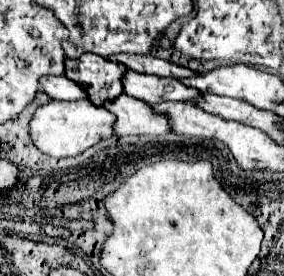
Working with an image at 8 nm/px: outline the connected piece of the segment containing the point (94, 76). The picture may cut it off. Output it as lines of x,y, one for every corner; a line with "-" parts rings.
83,55
83,59
65,59
65,69
65,75
79,83
91,97
91,103
95,103
97,107
103,107
105,101
115,101
123,93
123,75
127,73
127,69
115,61
99,55

